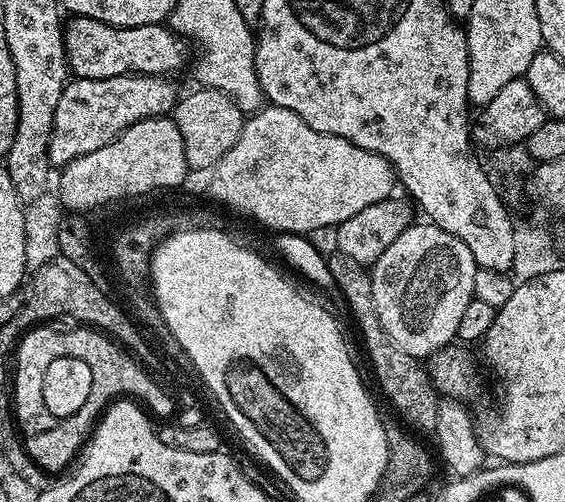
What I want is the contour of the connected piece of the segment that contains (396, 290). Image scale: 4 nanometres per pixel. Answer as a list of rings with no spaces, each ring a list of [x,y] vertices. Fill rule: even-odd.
[[[412,224],[407,227],[405,232],[401,232],[401,236],[397,236],[397,240],[393,240],[393,244],[389,244],[389,248],[385,248],[385,252],[381,252],[381,256],[370,267],[371,283],[373,284],[373,304],[377,304],[377,316],[381,320],[381,324],[385,328],[387,335],[397,344],[397,348],[401,348],[401,352],[405,352],[409,356],[420,360],[430,359],[431,355],[445,347],[452,345],[456,341],[459,334],[461,316],[465,313],[471,300],[475,298],[473,292],[473,276],[477,269],[473,260],[473,252],[469,252],[469,248],[465,248],[465,244],[461,244],[461,240],[457,240],[457,236],[453,236],[449,232],[445,232],[441,228],[430,224]]]

